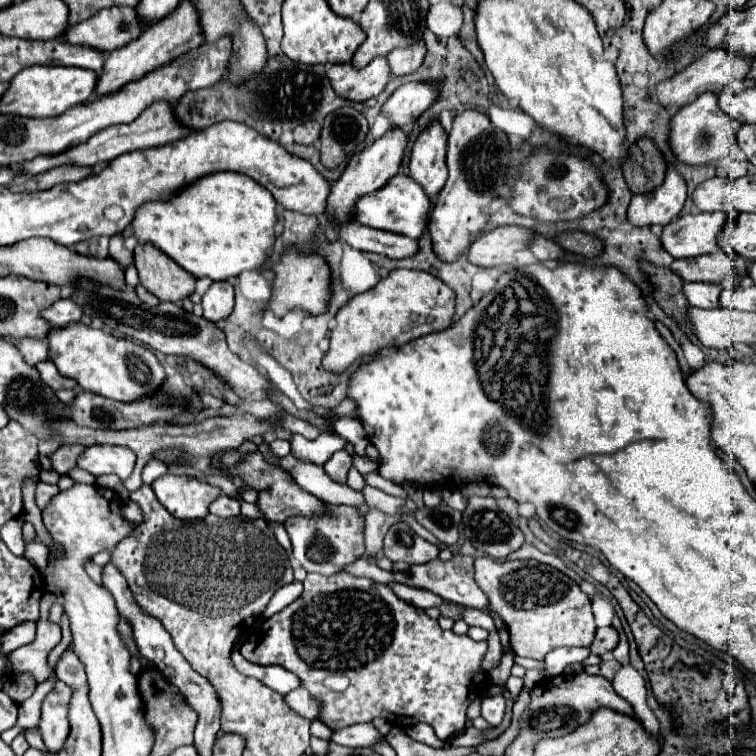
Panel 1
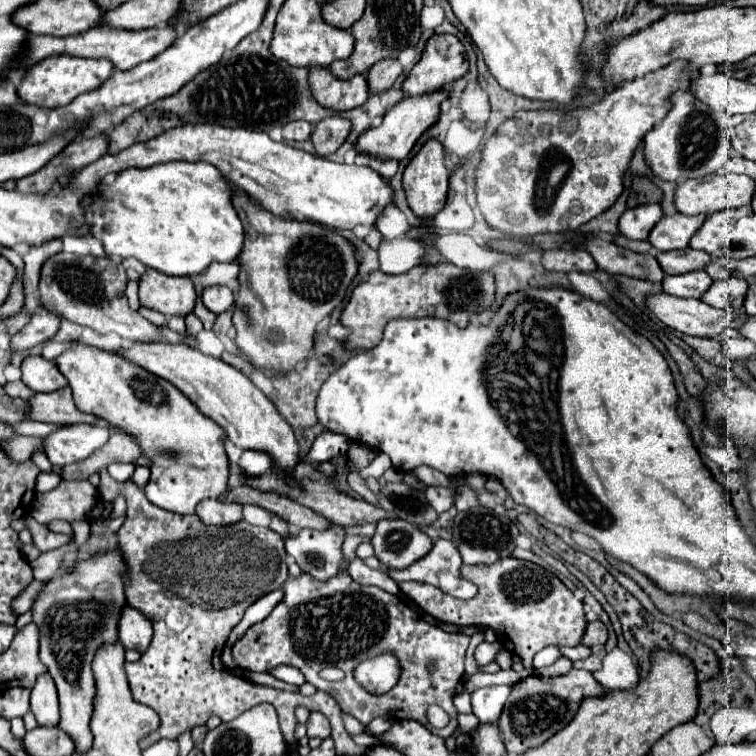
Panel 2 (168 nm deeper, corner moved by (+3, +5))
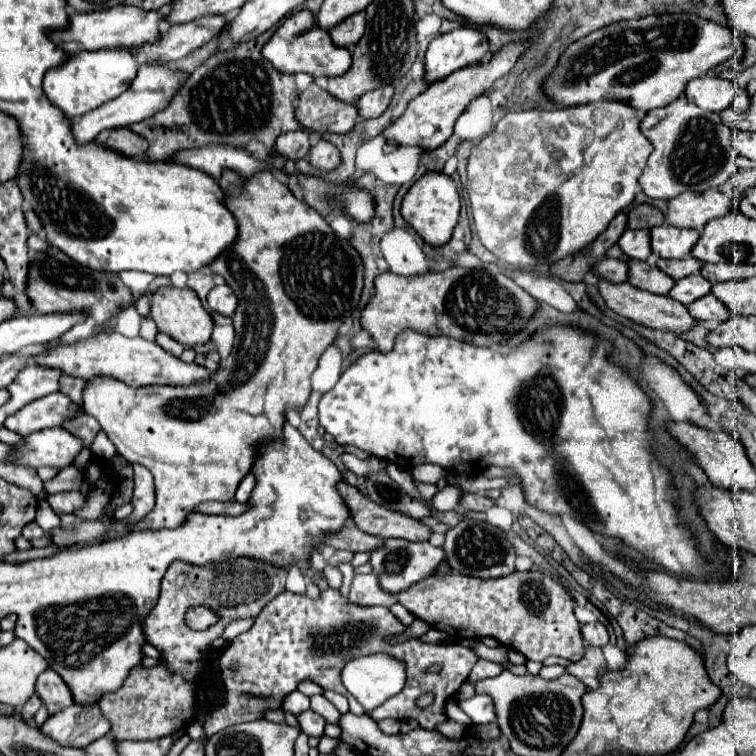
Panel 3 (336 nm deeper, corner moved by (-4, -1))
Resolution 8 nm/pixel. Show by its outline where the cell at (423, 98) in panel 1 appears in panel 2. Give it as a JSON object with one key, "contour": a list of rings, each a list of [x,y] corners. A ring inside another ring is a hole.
{"contour":[[[433,34],[425,44],[425,50],[423,50],[419,62],[407,74],[407,78],[403,82],[403,92],[407,96],[413,96],[413,94],[421,96],[421,94],[441,90],[445,84],[449,86],[457,78],[461,78],[467,70],[469,70],[467,54],[465,54],[465,46],[459,42],[459,38],[453,34]]]}

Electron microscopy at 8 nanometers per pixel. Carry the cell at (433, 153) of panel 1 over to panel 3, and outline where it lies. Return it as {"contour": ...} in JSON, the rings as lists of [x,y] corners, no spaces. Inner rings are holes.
{"contour":[[[428,170],[424,176],[420,176],[412,184],[412,188],[406,192],[404,202],[402,202],[404,220],[410,222],[414,230],[432,246],[442,246],[450,240],[452,228],[458,222],[458,212],[460,212],[458,186],[452,176],[438,170]]]}

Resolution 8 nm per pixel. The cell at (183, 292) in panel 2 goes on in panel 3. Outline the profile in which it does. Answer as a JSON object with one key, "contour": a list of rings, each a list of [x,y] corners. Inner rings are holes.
{"contour":[[[164,286],[164,288],[158,288],[156,292],[152,292],[150,300],[152,300],[150,318],[156,322],[158,330],[168,332],[174,340],[178,340],[186,348],[192,348],[194,344],[208,342],[214,324],[212,324],[210,314],[200,304],[194,290],[190,290],[190,288],[180,290],[180,288],[174,288],[174,286]]]}

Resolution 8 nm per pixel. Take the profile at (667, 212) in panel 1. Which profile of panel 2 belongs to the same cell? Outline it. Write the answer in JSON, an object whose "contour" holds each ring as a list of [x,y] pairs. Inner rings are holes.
{"contour":[[[645,204],[625,210],[619,218],[619,234],[629,240],[647,240],[651,228],[661,220],[661,204]]]}

